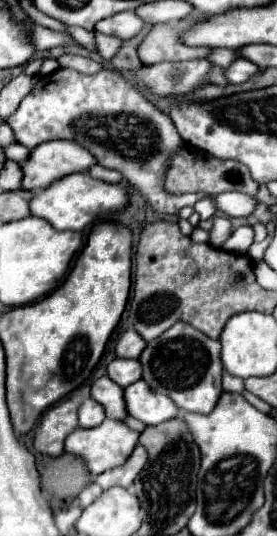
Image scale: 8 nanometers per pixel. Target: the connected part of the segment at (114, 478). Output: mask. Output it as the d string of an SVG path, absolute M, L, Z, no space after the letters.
M136 445L134 453L130 455L130 459L116 467L116 469L108 469L106 473L98 475L96 477L96 483L102 487L102 489L110 489L110 487L130 487L132 481L136 479L136 475L142 471L142 467L146 465L146 447L144 445Z

